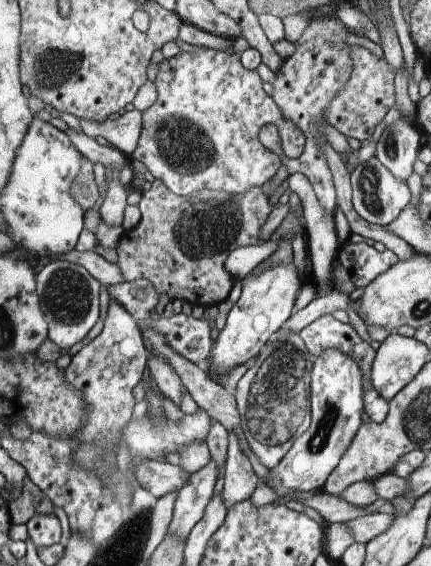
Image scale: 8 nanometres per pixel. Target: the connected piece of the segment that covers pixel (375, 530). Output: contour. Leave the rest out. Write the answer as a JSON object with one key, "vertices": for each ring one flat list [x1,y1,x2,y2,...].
{"vertices":[[384,510,372,515,364,515,360,519,354,519,354,521,346,522,346,525,350,525,350,531,354,533,354,539,361,544,367,544,380,537,382,533,386,533,390,529,390,525,394,525,396,521,396,512]]}

